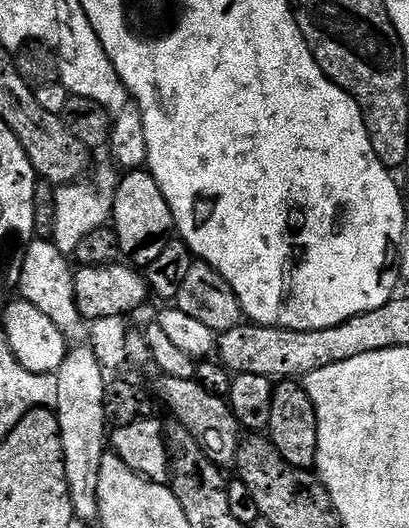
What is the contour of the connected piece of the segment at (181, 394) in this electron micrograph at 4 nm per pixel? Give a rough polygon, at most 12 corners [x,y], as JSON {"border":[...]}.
{"border":[[160,377],[174,417],[220,468],[234,463],[241,427],[199,380]]}

